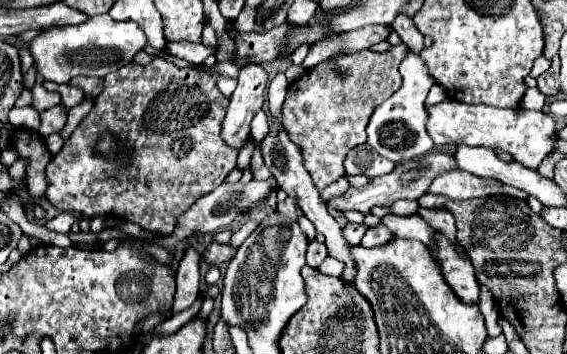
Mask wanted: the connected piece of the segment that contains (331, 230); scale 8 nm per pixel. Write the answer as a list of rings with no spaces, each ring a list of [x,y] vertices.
[[[275,120],[269,122],[269,134],[261,140],[261,156],[263,156],[263,160],[265,160],[265,166],[267,166],[267,168],[271,170],[271,174],[277,178],[279,188],[285,190],[291,198],[297,200],[297,204],[301,206],[303,214],[315,224],[317,232],[321,232],[321,234],[325,236],[325,244],[327,244],[327,248],[329,248],[329,254],[345,262],[345,272],[343,272],[341,278],[343,278],[345,282],[353,284],[353,280],[355,280],[353,258],[349,256],[349,246],[347,246],[347,242],[345,242],[343,236],[341,236],[341,226],[337,224],[337,220],[335,220],[335,218],[327,212],[327,208],[323,206],[321,196],[319,196],[317,188],[313,186],[311,176],[309,176],[309,172],[307,172],[307,168],[305,168],[305,164],[303,164],[303,152],[301,152],[301,148],[297,148],[297,144],[293,144],[293,140],[289,138],[289,134],[287,134],[287,130],[285,130],[285,126],[283,126],[281,122],[279,122],[279,124],[275,124]]]

